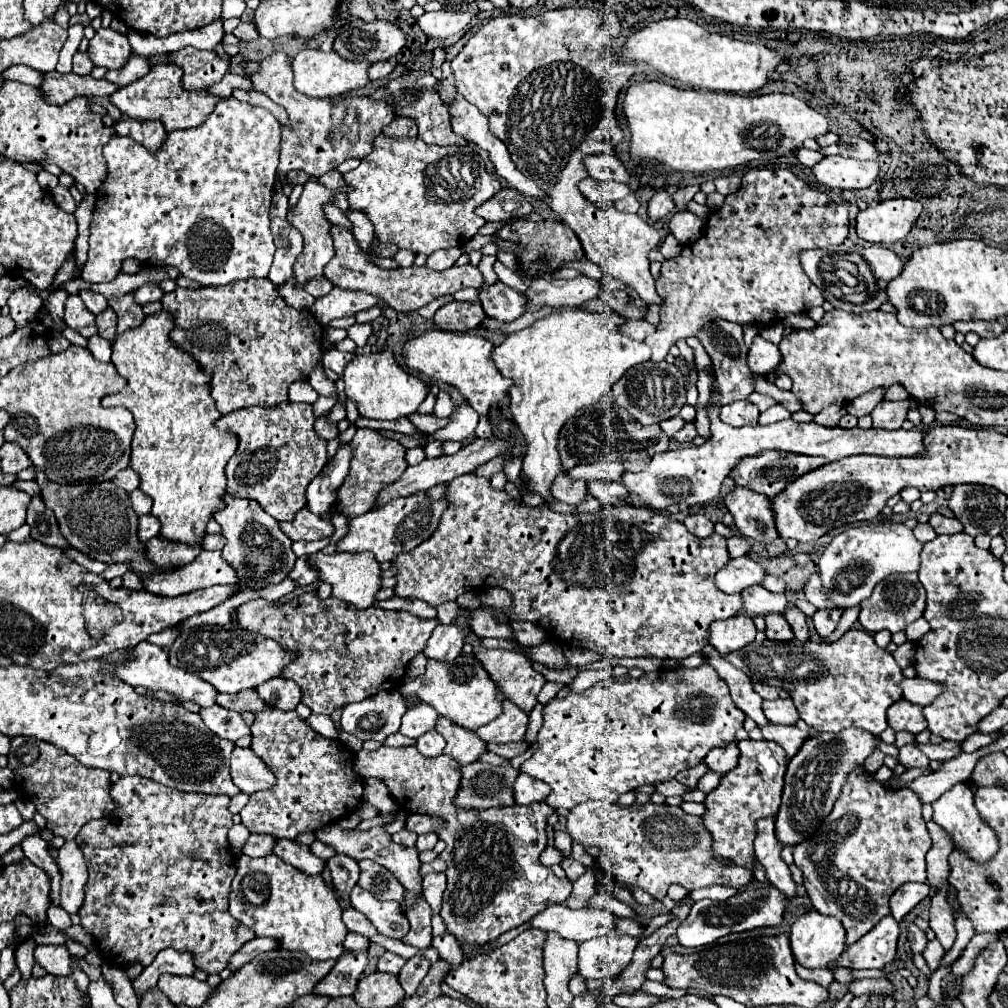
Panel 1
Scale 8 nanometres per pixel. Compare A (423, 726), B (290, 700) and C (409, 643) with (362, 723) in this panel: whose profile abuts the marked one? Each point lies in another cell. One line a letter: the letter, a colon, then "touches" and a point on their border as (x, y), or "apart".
A: touches (401, 718)
B: apart
C: touches (372, 695)

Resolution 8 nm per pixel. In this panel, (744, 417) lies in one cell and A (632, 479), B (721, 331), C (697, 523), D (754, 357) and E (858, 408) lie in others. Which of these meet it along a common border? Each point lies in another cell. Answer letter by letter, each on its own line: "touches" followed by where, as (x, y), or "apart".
A: touches (730, 424)
B: touches (732, 401)
C: apart
D: apart
E: apart

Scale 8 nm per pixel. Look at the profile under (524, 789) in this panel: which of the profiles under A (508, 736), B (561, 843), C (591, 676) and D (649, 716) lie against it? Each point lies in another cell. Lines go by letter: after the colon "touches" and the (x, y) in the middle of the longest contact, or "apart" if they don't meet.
A: apart
B: apart
C: apart
D: touches (539, 780)

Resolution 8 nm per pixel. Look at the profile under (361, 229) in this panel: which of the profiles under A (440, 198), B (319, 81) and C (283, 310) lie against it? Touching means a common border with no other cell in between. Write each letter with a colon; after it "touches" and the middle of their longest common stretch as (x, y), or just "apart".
A: touches (368, 220)
B: apart
C: apart

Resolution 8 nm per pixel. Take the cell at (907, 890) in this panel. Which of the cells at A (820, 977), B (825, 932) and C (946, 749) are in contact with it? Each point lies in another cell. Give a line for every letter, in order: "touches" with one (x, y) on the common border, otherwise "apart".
A: apart
B: apart
C: apart

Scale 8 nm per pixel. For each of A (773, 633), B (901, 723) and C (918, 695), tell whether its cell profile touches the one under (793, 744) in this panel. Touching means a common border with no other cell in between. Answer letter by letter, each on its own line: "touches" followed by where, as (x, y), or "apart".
A: apart
B: apart
C: apart

